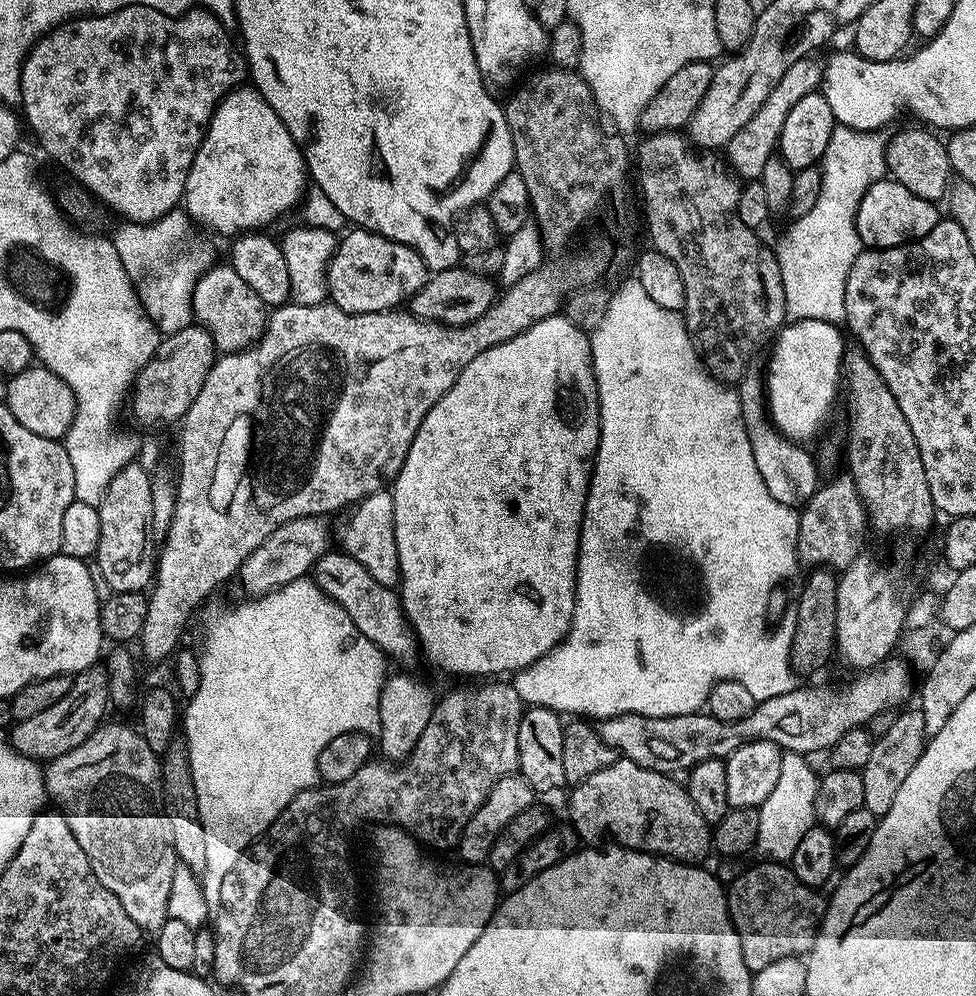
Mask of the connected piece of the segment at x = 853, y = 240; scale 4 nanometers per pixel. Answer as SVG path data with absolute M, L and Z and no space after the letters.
M837 125L832 131L820 163L822 186L818 200L806 214L792 222L794 224L774 248L782 274L783 298L786 300L784 315L789 323L814 320L838 324L844 320L846 278L849 277L854 259L864 250L856 228L857 208L866 190L887 175L884 152L890 139L890 134L887 132L888 130L884 128L873 132L858 132L844 125Z

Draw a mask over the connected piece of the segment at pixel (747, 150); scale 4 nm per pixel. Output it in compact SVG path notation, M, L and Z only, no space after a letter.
M805 58L794 62L794 66L790 66L790 70L786 70L786 74L782 74L782 82L778 82L778 86L774 86L774 90L770 90L770 94L766 98L766 102L762 102L758 114L754 114L754 118L750 118L750 122L746 126L742 126L742 130L738 130L738 134L734 134L734 138L730 138L730 142L726 146L729 164L727 167L741 181L760 179L762 170L765 169L765 163L777 149L782 126L786 122L786 114L790 114L790 110L794 110L794 102L806 98L806 94L817 91L821 87L823 79L824 66L819 59L816 61L816 58Z

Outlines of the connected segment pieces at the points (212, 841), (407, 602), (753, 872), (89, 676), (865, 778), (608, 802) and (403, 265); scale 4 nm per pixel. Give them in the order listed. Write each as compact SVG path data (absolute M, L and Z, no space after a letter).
M305 578L290 582L284 588L275 588L273 592L267 592L265 596L245 599L245 604L237 608L228 608L225 612L216 612L208 629L204 632L204 649L199 649L200 657L200 688L188 701L188 709L182 712L182 736L186 741L188 757L192 763L194 774L194 790L198 790L198 810L202 818L202 830L206 830L206 870L202 874L204 888L212 895L219 897L222 890L222 878L234 870L234 862L251 849L252 845L268 831L269 826L284 813L285 806L298 794L302 794L307 788L317 787L320 780L318 770L318 754L322 754L324 747L338 734L350 734L351 732L366 732L376 734L380 731L380 696L383 694L386 683L384 676L384 664L386 657L362 630L350 622L350 614L338 606L326 595L316 583L315 579Z
M563 314L547 316L544 320L538 321L530 326L522 334L502 342L498 346L490 346L462 374L458 374L458 382L446 390L446 394L426 414L422 426L418 426L418 434L414 434L414 442L410 442L410 450L406 454L406 462L402 462L402 470L390 485L390 491L394 498L394 542L398 550L398 566L400 567L400 582L398 595L400 597L400 608L404 611L404 617L408 619L408 625L416 634L419 651L436 668L444 672L453 672L456 676L488 676L484 678L500 678L503 672L515 674L524 671L532 665L535 660L542 659L550 649L555 648L565 636L568 635L568 628L572 625L572 614L576 605L576 555L580 552L580 527L584 521L584 507L588 497L588 483L592 481L592 463L596 460L596 451L600 441L600 399L596 389L596 373L594 371L594 344L589 333L579 328L573 320Z
M759 863L741 871L726 888L728 914L736 927L746 966L753 974L783 956L803 957L811 952L826 907L825 897L803 884L787 863Z
M100 666L87 668L85 672L76 673L70 686L70 694L66 694L66 698L62 698L62 702L54 702L54 706L42 710L42 714L34 714L34 718L16 720L10 728L10 745L16 753L37 762L53 760L62 754L70 754L70 750L74 750L74 746L82 746L82 742L86 742L86 738L90 738L90 734L94 734L96 729L105 723L104 715L107 712L110 712L108 672Z
M919 710L903 712L896 715L889 732L882 734L882 738L873 740L870 758L866 766L859 771L862 778L863 807L877 818L884 816L886 810L890 810L894 797L898 795L898 789L901 788L902 782L906 782L910 770L914 770L914 762L918 762L918 758L924 752L925 743L929 739L923 714Z
M618 758L610 766L606 766L606 770L598 770L598 774L590 774L590 778L586 778L581 784L575 785L571 789L572 797L568 800L568 816L571 827L575 828L576 833L580 836L581 841L588 842L591 836L609 836L613 845L622 848L632 848L636 852L647 852L649 856L659 856L665 860L674 860L682 864L696 864L703 858L712 848L712 828L702 818L702 814L698 814L698 806L694 806L694 802L688 796L688 789L683 783L680 784L679 779L673 778L671 775L659 772L658 770L650 770L644 766L638 766L634 762Z
M353 227L348 231L343 233L344 240L342 236L342 239L337 243L336 252L332 255L332 261L328 267L328 295L331 303L354 314L387 312L399 309L403 305L400 304L403 300L404 303L411 301L413 294L422 290L424 283L428 281L430 270L424 265L422 258L414 249L405 244L387 240L384 236L373 232L367 232L364 228Z

